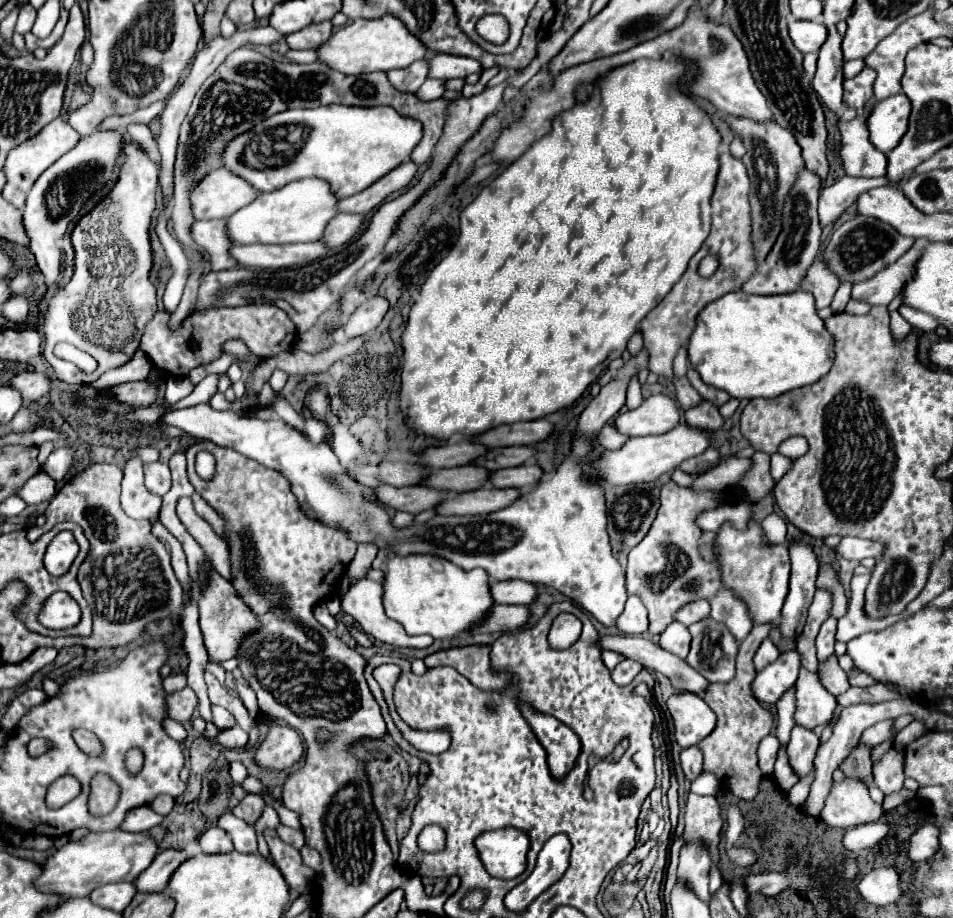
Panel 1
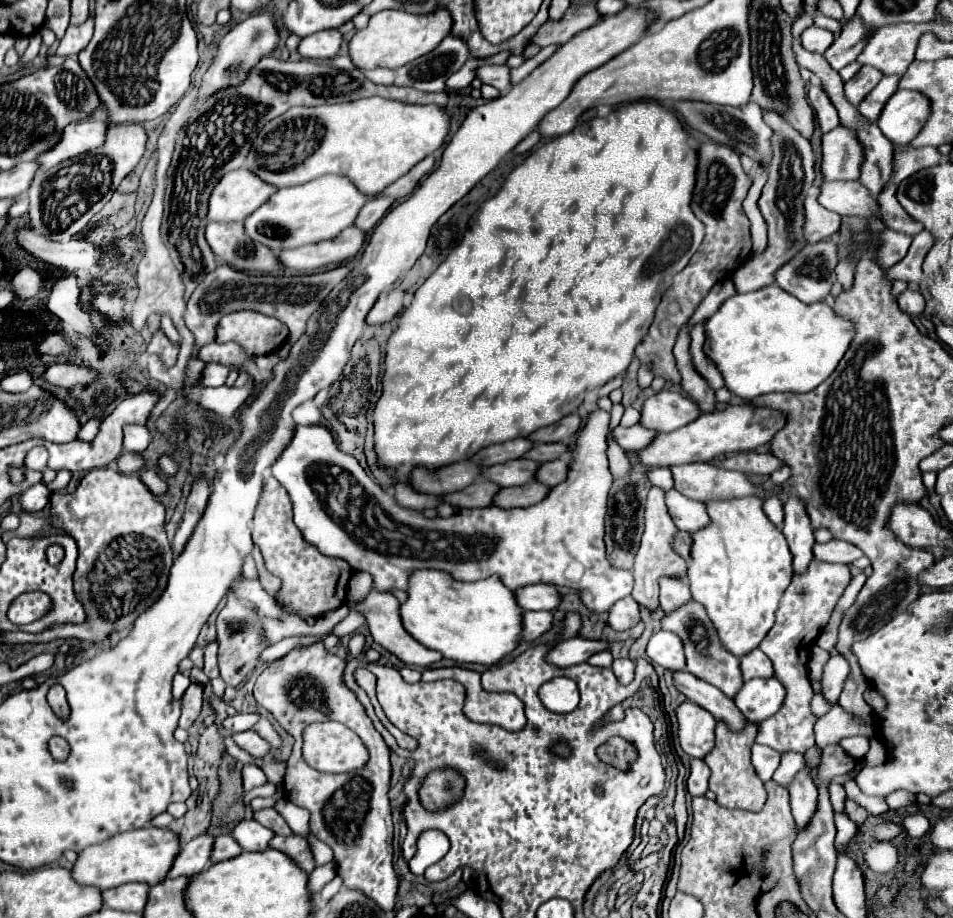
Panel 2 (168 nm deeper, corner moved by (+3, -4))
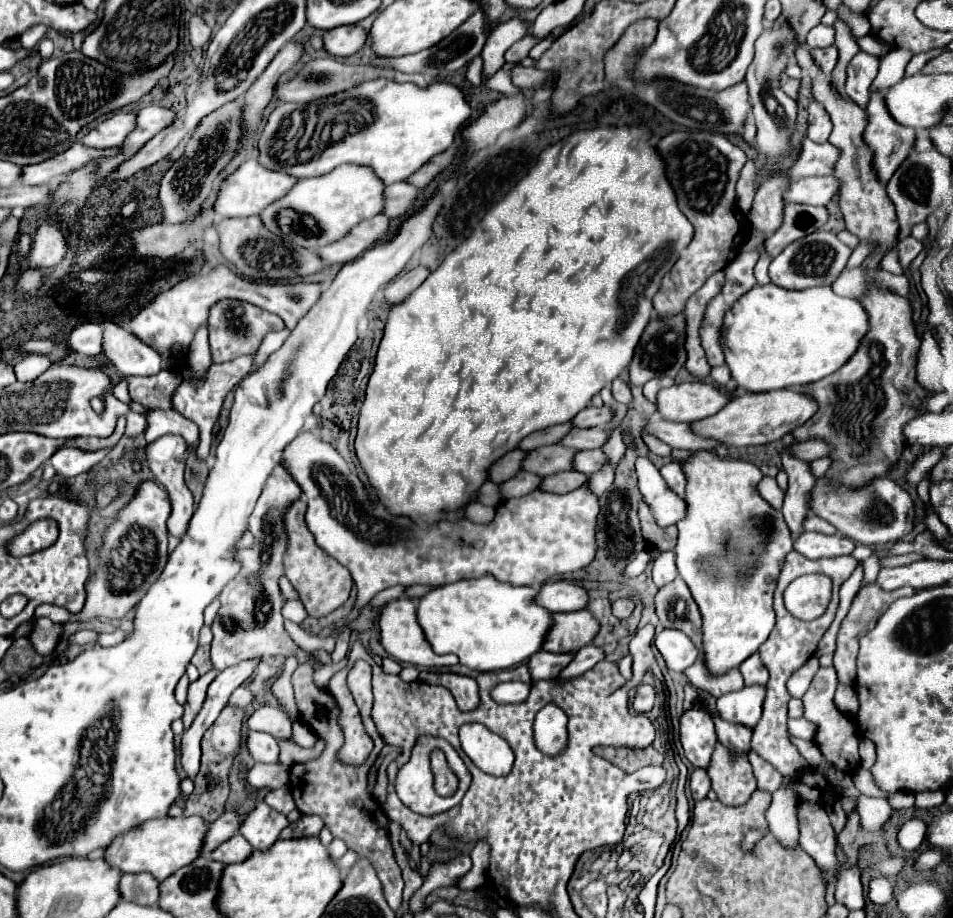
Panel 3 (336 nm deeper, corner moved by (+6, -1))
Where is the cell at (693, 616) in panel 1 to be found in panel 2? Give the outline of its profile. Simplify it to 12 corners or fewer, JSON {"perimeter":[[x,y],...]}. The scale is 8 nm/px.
{"perimeter":[[661,578],[659,604],[665,612],[691,598],[689,584]]}

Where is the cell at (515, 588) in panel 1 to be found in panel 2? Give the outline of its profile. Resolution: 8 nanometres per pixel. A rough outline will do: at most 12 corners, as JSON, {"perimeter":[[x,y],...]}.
{"perimeter":[[551,584],[517,590],[523,610],[555,610],[561,594]]}

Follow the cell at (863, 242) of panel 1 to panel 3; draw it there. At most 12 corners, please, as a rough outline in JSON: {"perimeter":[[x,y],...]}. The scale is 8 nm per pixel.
{"perimeter":[[912,235],[898,241],[898,259],[906,269],[922,243]]}

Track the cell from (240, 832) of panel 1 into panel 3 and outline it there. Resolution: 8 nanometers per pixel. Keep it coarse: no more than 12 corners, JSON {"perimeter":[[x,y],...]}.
{"perimeter":[[264,801],[244,819],[240,835],[254,849],[268,849],[288,825]]}

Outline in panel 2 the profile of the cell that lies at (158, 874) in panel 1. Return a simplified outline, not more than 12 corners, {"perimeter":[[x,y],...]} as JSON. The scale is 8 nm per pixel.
{"perimeter":[[213,836],[185,842],[167,878],[193,876],[211,864]]}

